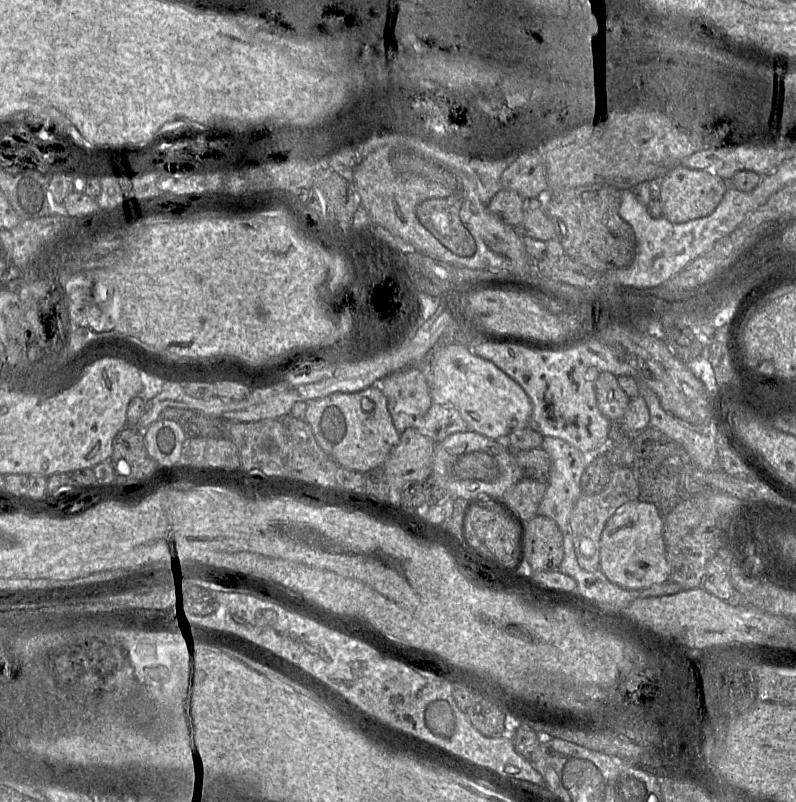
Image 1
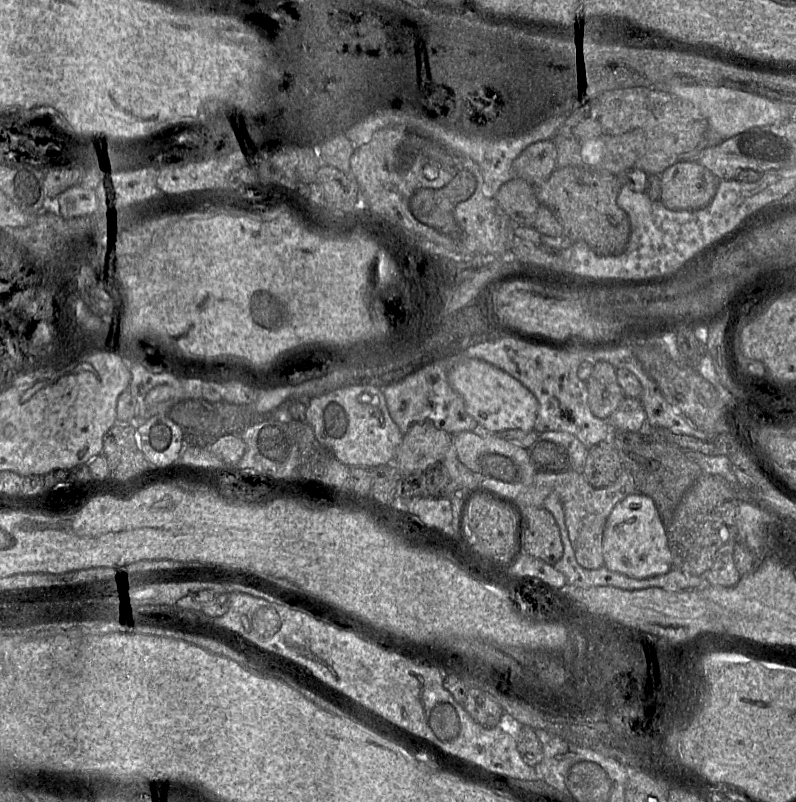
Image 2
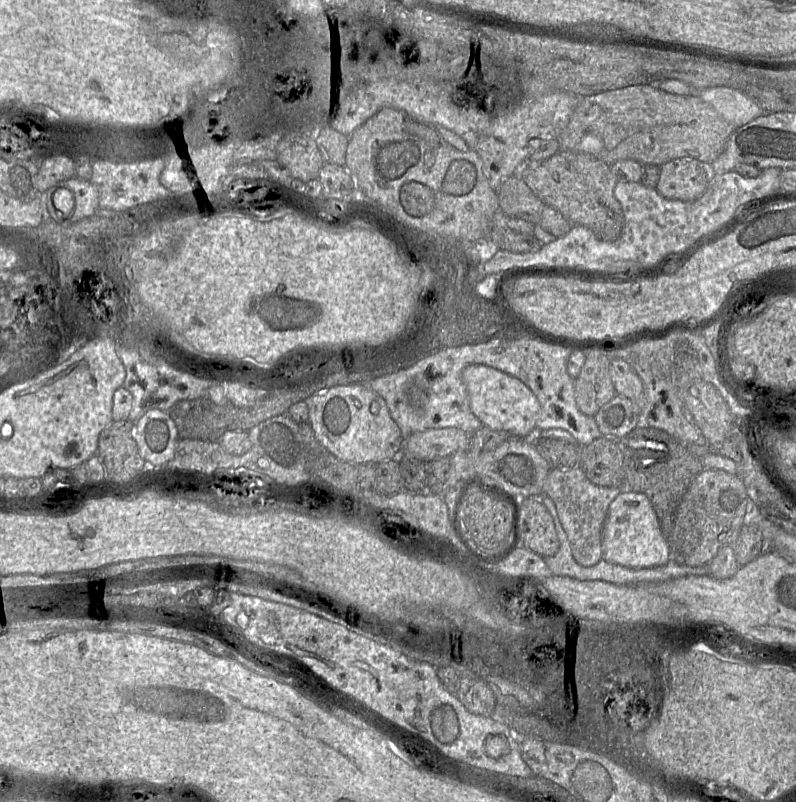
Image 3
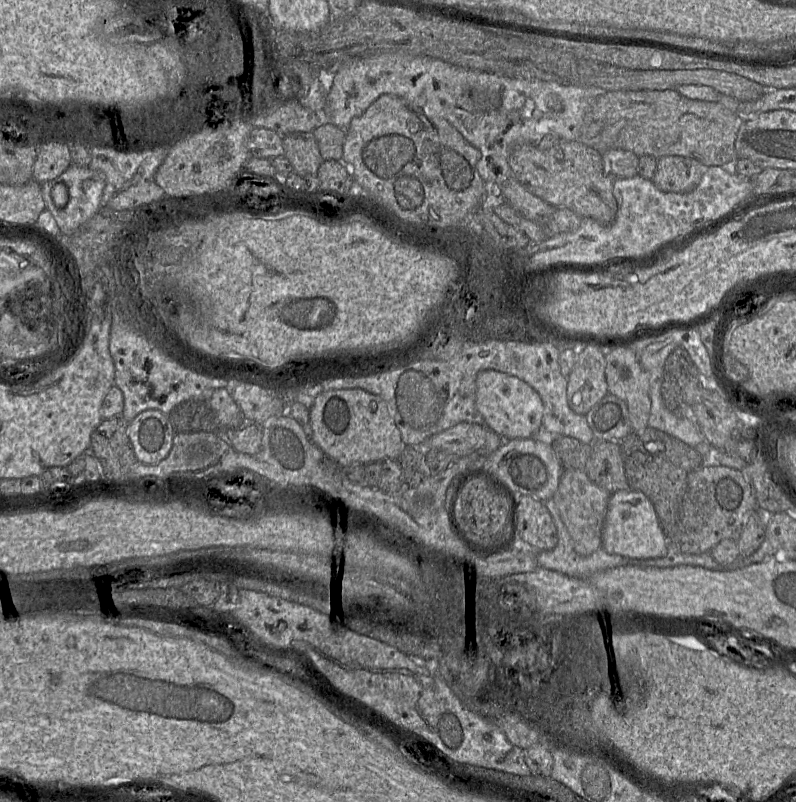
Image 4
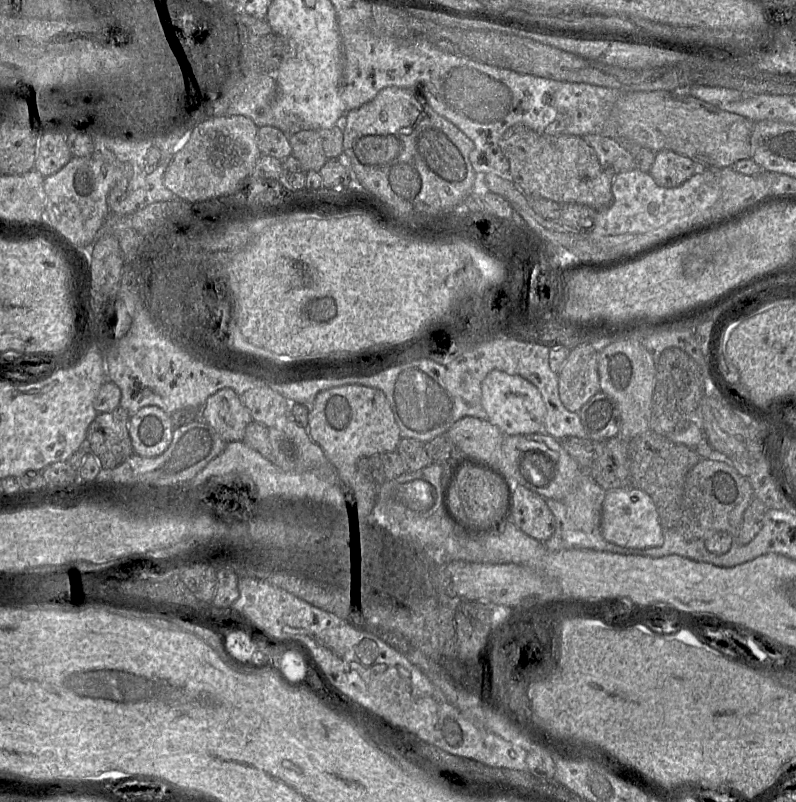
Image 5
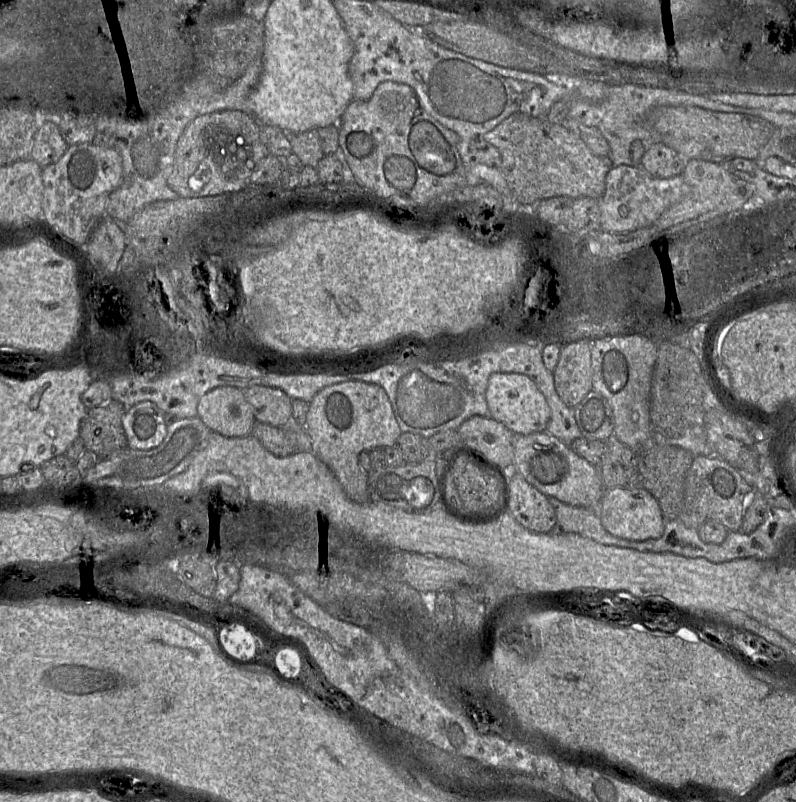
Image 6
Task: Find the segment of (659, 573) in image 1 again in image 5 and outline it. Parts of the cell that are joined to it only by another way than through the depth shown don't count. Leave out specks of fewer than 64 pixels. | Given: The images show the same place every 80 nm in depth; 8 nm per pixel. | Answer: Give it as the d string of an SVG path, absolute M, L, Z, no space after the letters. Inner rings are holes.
M635 487L606 492L602 504L600 532L606 541L625 548L643 549L664 543L664 528L653 499Z

